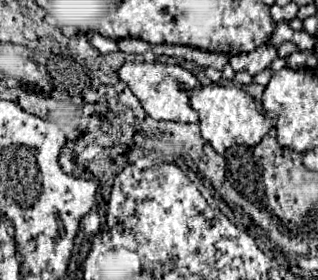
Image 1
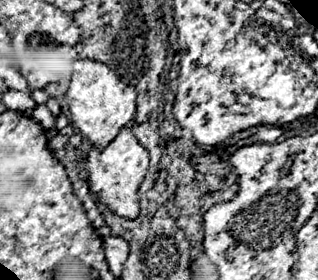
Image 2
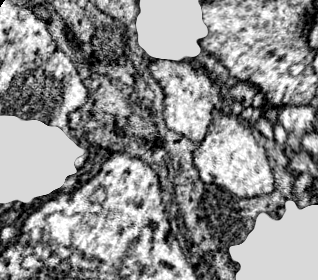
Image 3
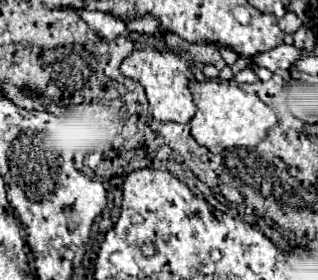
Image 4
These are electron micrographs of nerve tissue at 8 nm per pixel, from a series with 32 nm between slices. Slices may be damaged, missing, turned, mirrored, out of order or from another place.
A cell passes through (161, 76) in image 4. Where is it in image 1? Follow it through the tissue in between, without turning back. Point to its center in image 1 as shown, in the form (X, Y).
(165, 89)

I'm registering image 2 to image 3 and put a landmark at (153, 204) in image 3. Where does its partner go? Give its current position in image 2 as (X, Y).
(188, 83)

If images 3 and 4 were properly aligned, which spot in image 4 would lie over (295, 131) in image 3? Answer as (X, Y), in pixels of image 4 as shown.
(280, 66)

